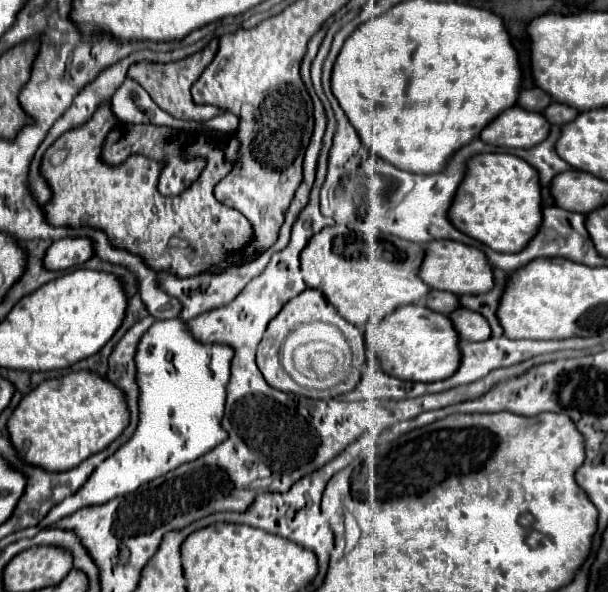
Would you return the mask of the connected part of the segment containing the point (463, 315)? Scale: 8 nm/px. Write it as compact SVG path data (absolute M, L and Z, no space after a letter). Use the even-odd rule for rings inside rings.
M457 308L457 310L453 310L453 314L449 314L449 318L451 318L453 328L461 340L479 342L479 340L487 340L491 336L487 320L473 310Z

